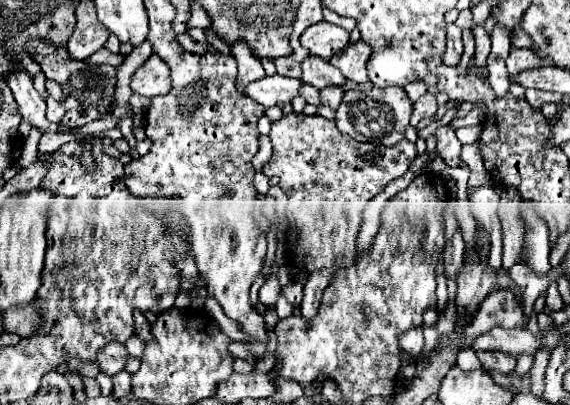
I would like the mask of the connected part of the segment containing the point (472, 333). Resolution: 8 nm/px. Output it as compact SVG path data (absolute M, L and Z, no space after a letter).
M498 288L486 296L470 326L464 328L460 336L460 348L470 348L472 338L476 338L476 334L488 332L492 326L524 326L522 302L514 296L510 288Z

